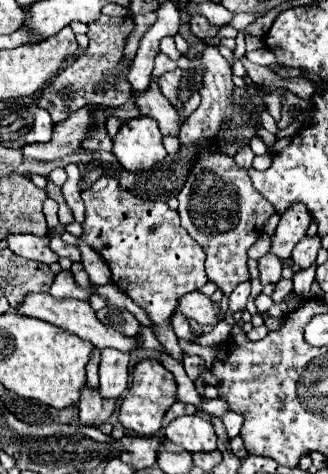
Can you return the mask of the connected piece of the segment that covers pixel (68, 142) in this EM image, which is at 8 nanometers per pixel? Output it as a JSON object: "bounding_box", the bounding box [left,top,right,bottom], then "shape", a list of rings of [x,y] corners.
{"bounding_box":[22,108,92,160],"shape":[[[82,108],[72,112],[62,124],[54,126],[52,140],[48,144],[30,144],[22,148],[24,156],[30,156],[32,160],[60,160],[68,154],[72,154],[76,148],[80,148],[80,142],[86,138],[86,132],[92,126],[90,108]]]}

